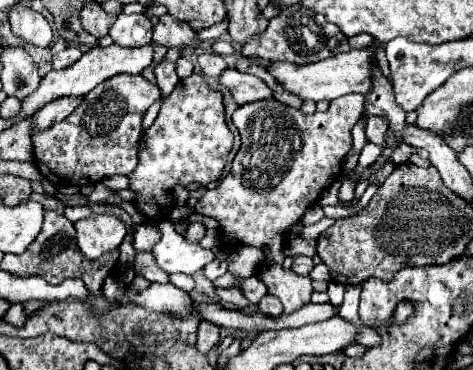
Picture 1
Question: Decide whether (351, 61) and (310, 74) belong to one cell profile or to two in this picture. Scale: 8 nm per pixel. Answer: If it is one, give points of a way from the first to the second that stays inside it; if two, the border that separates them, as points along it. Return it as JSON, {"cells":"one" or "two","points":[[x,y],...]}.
{"cells":"one","points":[[335,75]]}

